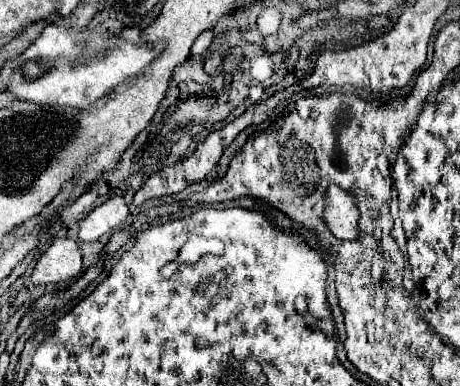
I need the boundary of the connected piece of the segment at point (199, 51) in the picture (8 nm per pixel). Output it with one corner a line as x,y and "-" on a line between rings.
203,31
195,39
195,43
191,47
191,55
205,55
209,51
209,47
211,47
211,39
213,39
213,31

